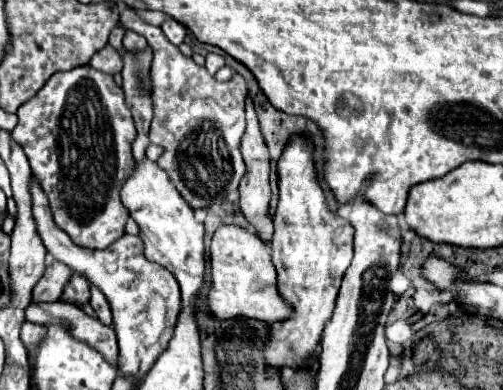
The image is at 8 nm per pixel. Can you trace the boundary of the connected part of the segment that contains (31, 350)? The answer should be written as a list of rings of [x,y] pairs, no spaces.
[[[23,322],[21,326],[21,340],[27,348],[27,354],[29,354],[29,364],[31,364],[31,372],[33,372],[33,362],[35,362],[35,356],[37,356],[37,350],[43,342],[43,338],[47,336],[47,328],[41,326],[41,324],[33,324],[33,322]]]

